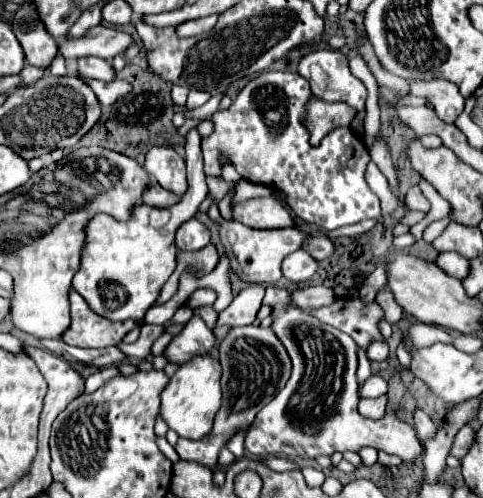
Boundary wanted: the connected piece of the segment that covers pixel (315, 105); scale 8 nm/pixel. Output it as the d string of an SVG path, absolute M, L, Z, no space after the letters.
M311 97L307 113L303 117L303 125L309 129L311 143L319 145L329 131L337 127L347 127L353 121L355 113L357 111L345 103L327 103L319 101L317 97Z

